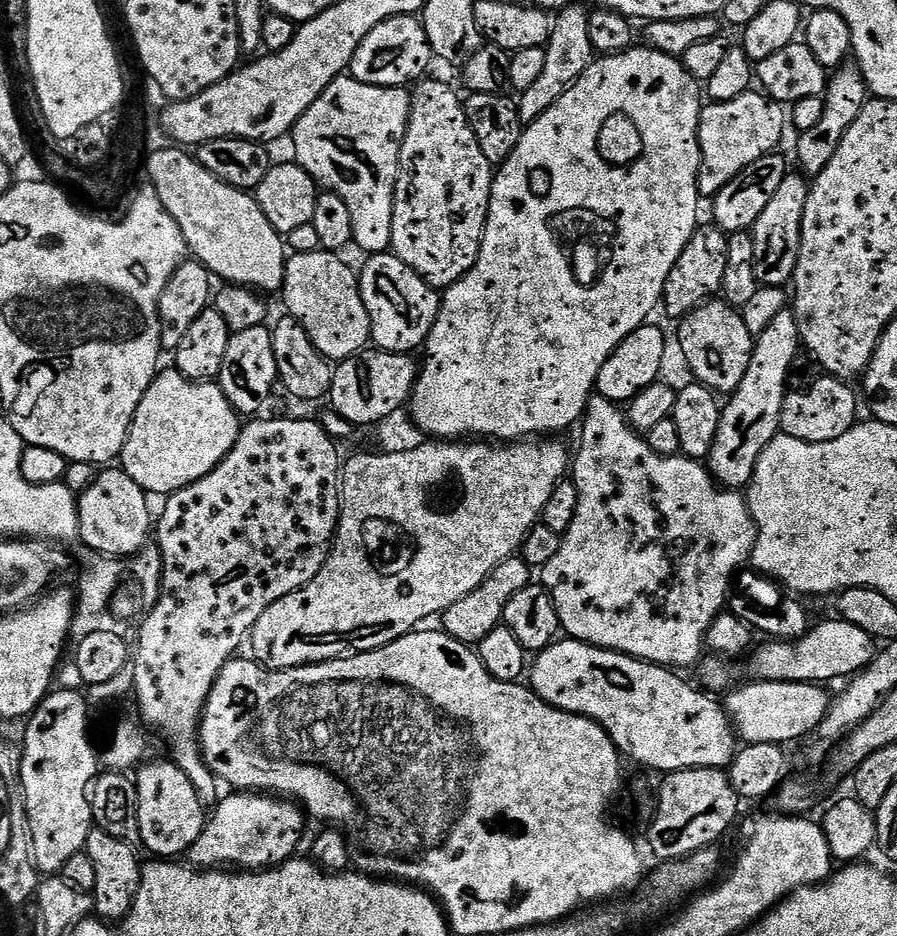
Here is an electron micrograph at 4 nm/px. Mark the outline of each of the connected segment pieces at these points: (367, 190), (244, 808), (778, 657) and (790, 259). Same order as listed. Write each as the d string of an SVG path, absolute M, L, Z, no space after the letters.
M345 74L330 82L326 90L302 114L290 133L296 147L295 163L312 175L321 189L330 191L346 202L350 210L352 239L364 254L387 252L392 246L392 200L396 197L396 177L400 175L400 151L408 129L412 97L407 87L379 88L363 84Z
M236 790L228 795L232 796L225 795L211 809L198 842L188 848L189 865L201 870L267 870L297 855L296 847L304 836L306 821L299 807L268 794Z
M843 618L824 620L821 624L813 623L805 636L793 642L791 640L772 640L764 642L760 649L755 649L756 657L752 660L753 677L760 680L785 680L786 682L828 682L851 678L874 659L878 644L872 634L852 625Z
M789 172L778 186L777 193L762 210L758 222L750 229L754 246L756 280L766 288L782 288L795 277L801 248L801 224L805 214L809 181L798 172Z

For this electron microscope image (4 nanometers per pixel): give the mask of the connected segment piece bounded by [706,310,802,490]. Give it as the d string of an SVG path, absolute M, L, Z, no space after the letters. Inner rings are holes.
M777 311L774 319L766 326L766 330L762 330L755 337L750 366L746 366L746 378L742 378L742 382L735 392L727 397L728 404L726 400L720 413L720 425L718 426L718 434L714 438L714 446L706 457L708 471L716 477L723 487L740 490L751 484L752 475L762 450L766 450L768 443L780 432L780 415L782 414L786 389L789 387L789 385L787 386L788 371L791 370L792 363L795 362L799 352L802 352L802 341L800 327L796 324L795 311Z

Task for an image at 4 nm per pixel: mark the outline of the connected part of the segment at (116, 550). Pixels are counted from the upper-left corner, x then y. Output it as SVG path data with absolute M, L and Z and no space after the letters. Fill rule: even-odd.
M105 467L93 483L79 493L76 502L80 527L78 536L83 547L113 558L134 555L154 532L154 512L148 509L148 500L149 493L140 488L138 482L124 472L123 467Z

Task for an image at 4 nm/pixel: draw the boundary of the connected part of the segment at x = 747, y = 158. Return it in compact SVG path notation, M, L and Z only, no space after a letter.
M756 90L743 92L730 102L705 103L700 109L701 197L715 198L750 162L775 153L784 136L784 124L786 128L785 109Z

